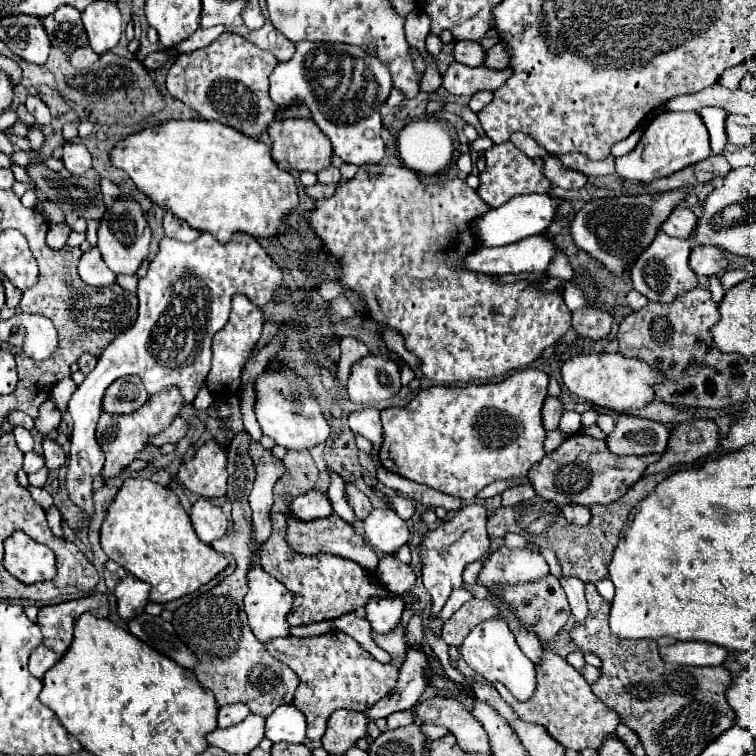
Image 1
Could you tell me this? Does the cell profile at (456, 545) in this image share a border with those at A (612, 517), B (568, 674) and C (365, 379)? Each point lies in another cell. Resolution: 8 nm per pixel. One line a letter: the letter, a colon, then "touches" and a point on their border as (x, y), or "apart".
A: touches (486, 528)
B: apart
C: apart

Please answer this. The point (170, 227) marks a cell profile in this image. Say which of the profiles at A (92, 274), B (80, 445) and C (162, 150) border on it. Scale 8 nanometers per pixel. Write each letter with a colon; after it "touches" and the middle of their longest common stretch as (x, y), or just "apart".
A: apart
B: touches (181, 239)
C: touches (184, 219)

